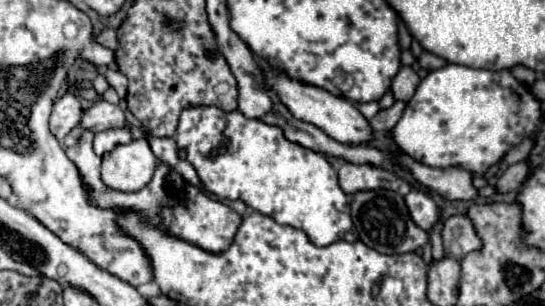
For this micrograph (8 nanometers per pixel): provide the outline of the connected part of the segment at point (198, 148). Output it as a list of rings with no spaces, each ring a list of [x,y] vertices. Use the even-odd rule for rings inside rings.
[[[209,105],[189,107],[183,111],[179,119],[177,149],[187,151],[187,161],[195,167],[205,189],[209,189],[211,193],[223,199],[231,199],[231,201],[241,199],[247,207],[259,211],[261,215],[267,215],[281,225],[291,225],[295,229],[305,231],[317,247],[325,247],[335,241],[341,241],[345,233],[351,229],[349,203],[347,203],[347,195],[339,187],[337,171],[329,165],[329,161],[321,153],[315,153],[297,143],[287,141],[283,137],[283,131],[275,125],[267,125],[257,119],[247,119],[239,111],[225,113],[223,109],[209,107]]]

